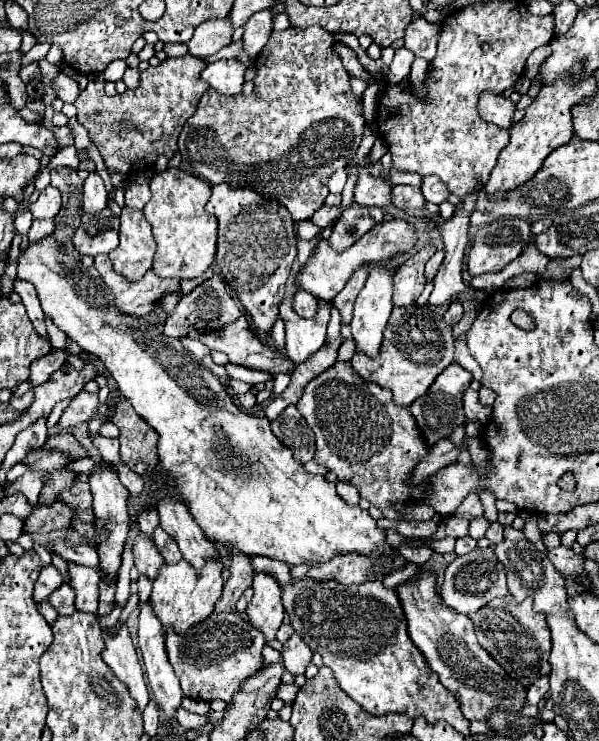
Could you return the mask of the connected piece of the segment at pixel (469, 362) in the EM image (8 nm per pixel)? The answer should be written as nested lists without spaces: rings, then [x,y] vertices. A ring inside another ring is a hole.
[[[460,337],[460,339],[456,341],[456,355],[454,355],[454,359],[456,359],[464,369],[468,369],[476,381],[482,379],[480,365],[476,363],[476,359],[470,355],[470,351],[468,351],[468,347],[466,347],[466,337]]]

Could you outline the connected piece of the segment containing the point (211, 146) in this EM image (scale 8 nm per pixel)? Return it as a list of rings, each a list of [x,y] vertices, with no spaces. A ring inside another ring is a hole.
[[[318,25],[308,29],[288,27],[284,31],[274,31],[256,57],[252,95],[224,97],[214,89],[208,89],[202,95],[196,113],[186,121],[178,139],[178,149],[182,153],[180,169],[210,185],[226,183],[232,189],[244,187],[268,195],[270,199],[280,201],[294,221],[310,219],[328,195],[330,175],[350,161],[364,131],[362,101],[352,93],[350,75],[342,67],[340,57],[332,51],[332,45],[332,33]]]

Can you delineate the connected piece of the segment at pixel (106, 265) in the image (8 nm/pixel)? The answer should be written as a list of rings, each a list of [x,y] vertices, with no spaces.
[[[96,255],[94,267],[104,279],[104,283],[112,289],[116,297],[116,307],[122,313],[132,313],[136,317],[146,317],[152,311],[152,305],[160,301],[166,291],[180,291],[180,283],[176,278],[160,278],[152,269],[136,282],[126,281],[124,277],[112,271],[108,255]]]

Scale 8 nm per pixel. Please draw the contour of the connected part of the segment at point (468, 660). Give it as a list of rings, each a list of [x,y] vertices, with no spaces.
[[[420,573],[398,585],[396,593],[404,609],[410,639],[424,653],[432,671],[438,673],[440,683],[458,699],[464,717],[470,721],[484,721],[498,705],[504,709],[520,709],[526,705],[526,687],[508,677],[508,673],[484,653],[476,641],[472,621],[444,605],[436,589],[436,573]]]

